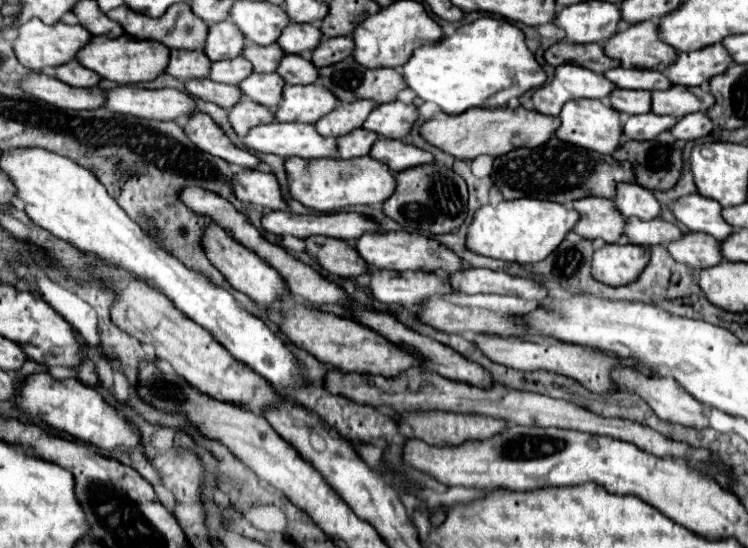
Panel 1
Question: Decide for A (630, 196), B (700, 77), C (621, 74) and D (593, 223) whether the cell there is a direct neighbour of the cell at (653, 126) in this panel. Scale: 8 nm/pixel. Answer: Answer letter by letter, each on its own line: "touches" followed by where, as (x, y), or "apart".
A: apart
B: apart
C: apart
D: apart

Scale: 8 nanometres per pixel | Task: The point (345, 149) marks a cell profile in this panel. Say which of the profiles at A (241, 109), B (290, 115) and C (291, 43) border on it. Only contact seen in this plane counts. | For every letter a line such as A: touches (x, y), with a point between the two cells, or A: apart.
A: apart
B: apart
C: apart

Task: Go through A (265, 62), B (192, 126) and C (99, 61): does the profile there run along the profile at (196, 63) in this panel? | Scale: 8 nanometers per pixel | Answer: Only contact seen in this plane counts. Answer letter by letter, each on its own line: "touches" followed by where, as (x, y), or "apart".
A: apart
B: apart
C: touches (168, 60)

